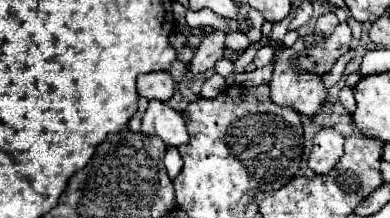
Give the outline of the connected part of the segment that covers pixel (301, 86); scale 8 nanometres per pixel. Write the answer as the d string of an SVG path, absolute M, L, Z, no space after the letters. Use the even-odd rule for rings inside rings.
M299 37L293 47L281 47L273 61L271 79L271 99L277 105L291 105L301 115L313 115L319 111L327 97L327 89L321 75L307 75L305 71L295 71L291 63L306 49L306 41Z

